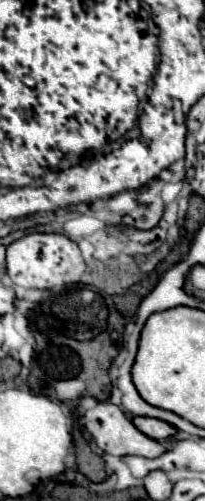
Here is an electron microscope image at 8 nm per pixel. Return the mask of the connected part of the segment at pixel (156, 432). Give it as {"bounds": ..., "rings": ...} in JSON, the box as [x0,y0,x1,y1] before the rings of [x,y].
{"bounds":[131,416,177,440],"rings":[[[135,416],[131,422],[133,422],[143,434],[147,434],[149,438],[155,438],[155,440],[173,438],[173,434],[177,432],[175,428],[171,428],[171,426],[165,424],[163,420],[155,420],[155,418],[141,418],[141,416]]]}

